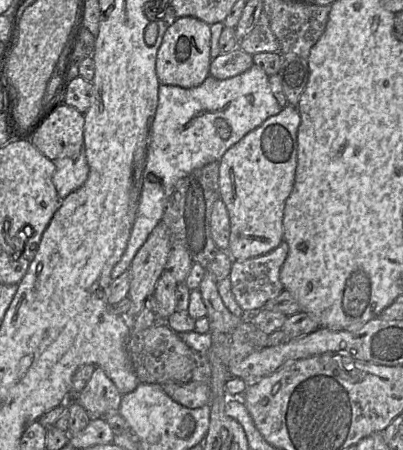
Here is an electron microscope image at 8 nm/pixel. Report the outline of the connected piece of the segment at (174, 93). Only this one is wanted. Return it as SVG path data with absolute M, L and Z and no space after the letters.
M256 64L244 73L225 80L219 80L209 75L201 85L193 88L182 88L160 83L158 106L152 123L151 140L137 216L125 252L112 269L112 280L118 278L130 268L138 250L145 243L155 226L162 220L166 198L176 183L195 169L213 161L219 162L232 145L247 133L259 127L269 117L279 114L282 109L283 107L280 106L271 91L268 74Z

